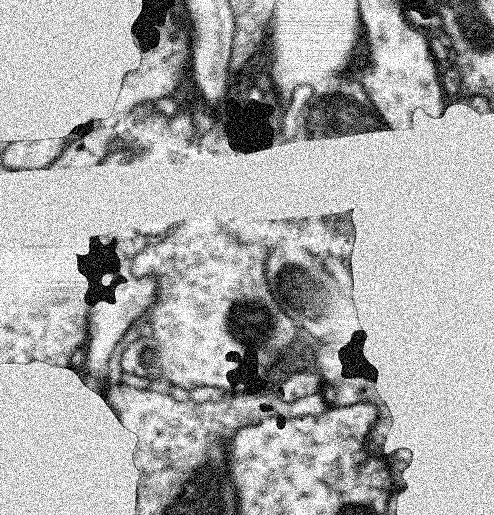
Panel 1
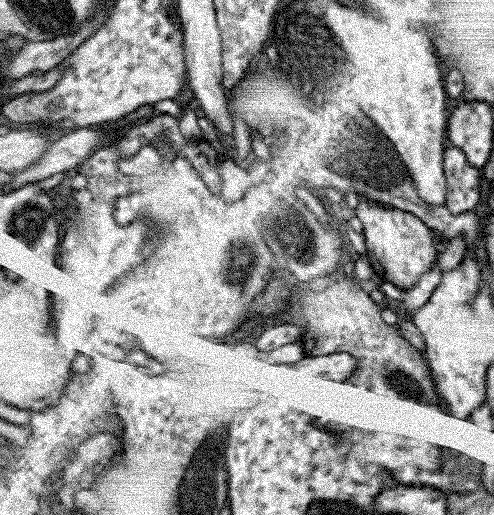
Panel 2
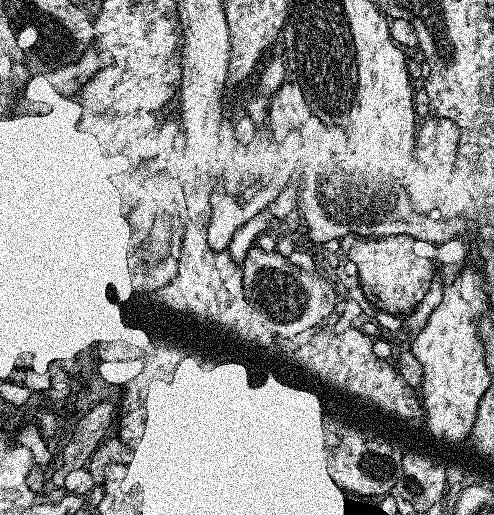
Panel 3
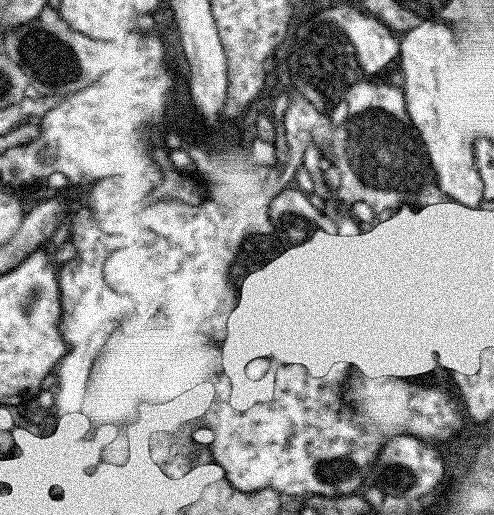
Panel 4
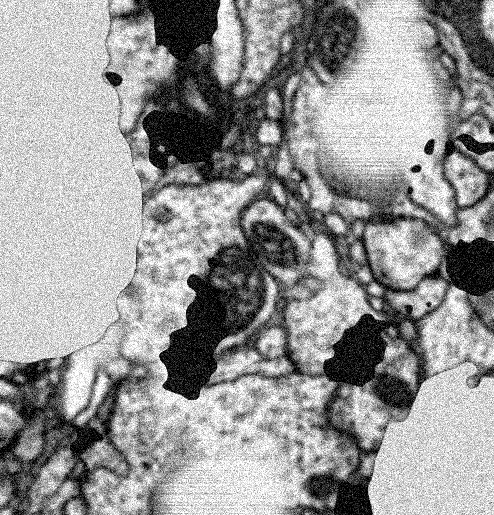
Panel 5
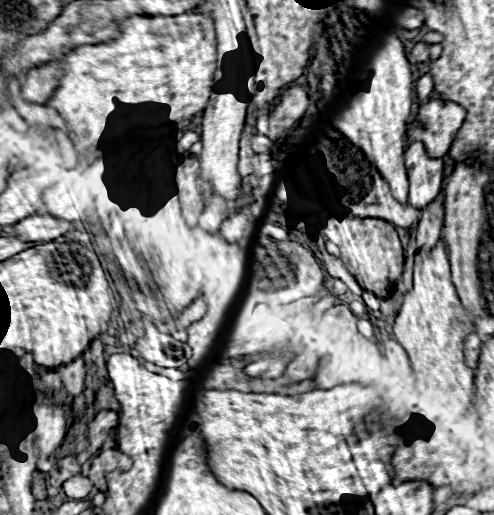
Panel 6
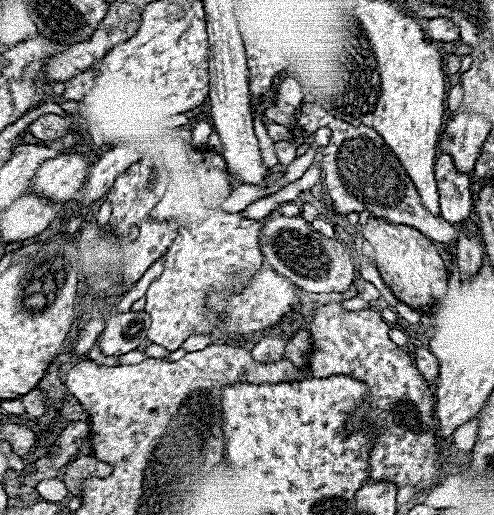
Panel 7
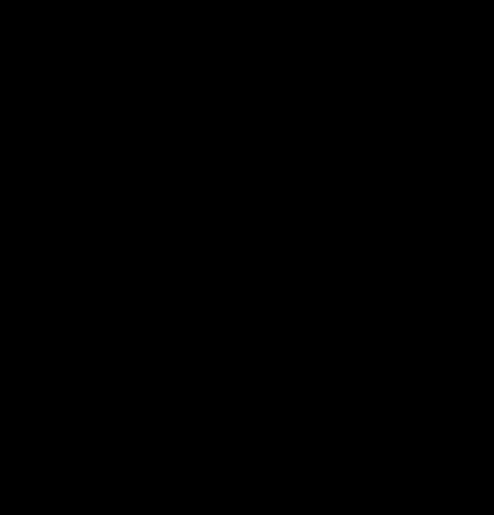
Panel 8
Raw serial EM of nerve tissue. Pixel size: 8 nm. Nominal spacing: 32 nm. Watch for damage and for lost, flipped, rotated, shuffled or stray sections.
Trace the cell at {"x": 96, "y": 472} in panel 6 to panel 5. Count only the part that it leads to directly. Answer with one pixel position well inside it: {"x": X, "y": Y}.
{"x": 100, "y": 454}

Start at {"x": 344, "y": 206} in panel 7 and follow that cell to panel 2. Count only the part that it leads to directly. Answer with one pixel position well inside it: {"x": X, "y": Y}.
{"x": 341, "y": 150}

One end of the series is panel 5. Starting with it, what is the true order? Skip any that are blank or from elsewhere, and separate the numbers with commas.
5, 4, 1, 2, 3, 7, 6

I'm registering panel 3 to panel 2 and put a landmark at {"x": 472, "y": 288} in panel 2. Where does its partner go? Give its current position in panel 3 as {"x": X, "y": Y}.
{"x": 475, "y": 306}

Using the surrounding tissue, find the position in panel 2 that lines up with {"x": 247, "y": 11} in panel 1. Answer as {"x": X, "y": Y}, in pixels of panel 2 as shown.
{"x": 235, "y": 36}

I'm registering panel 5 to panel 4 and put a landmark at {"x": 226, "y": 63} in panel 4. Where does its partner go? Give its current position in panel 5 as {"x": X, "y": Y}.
{"x": 245, "y": 40}

